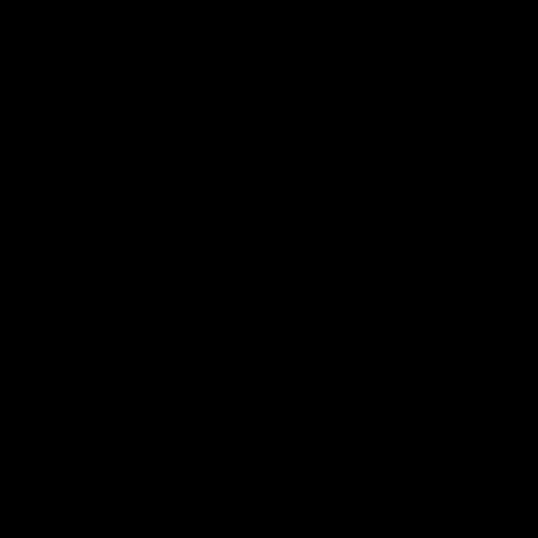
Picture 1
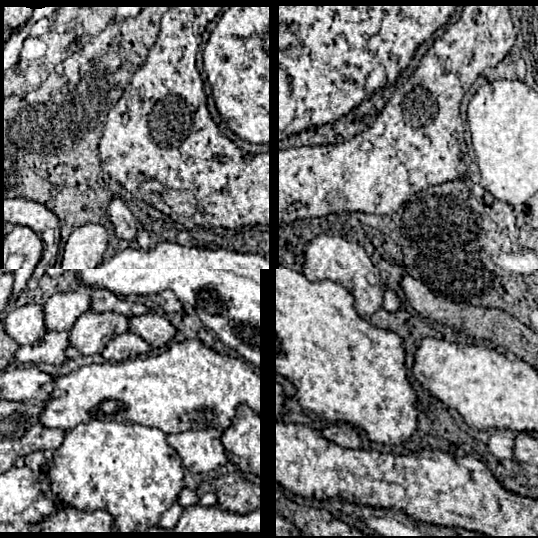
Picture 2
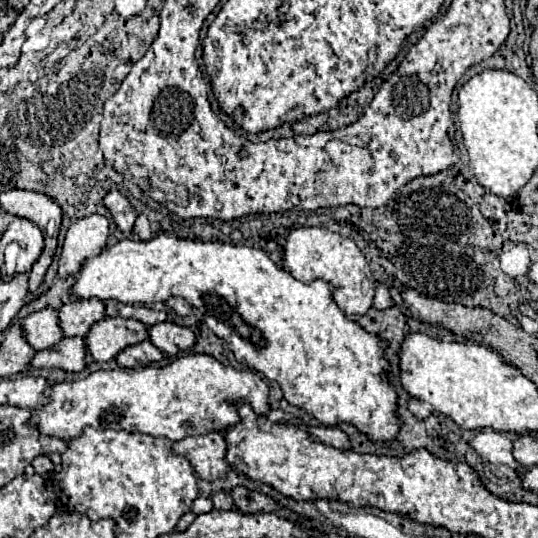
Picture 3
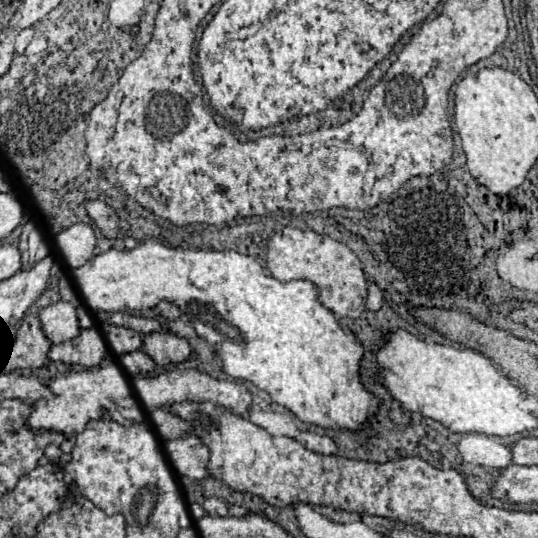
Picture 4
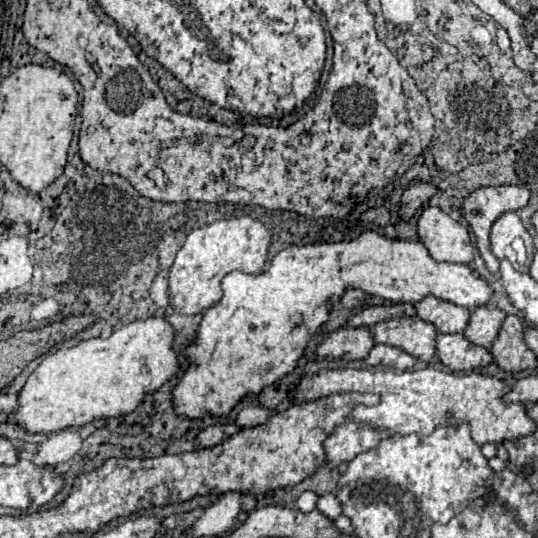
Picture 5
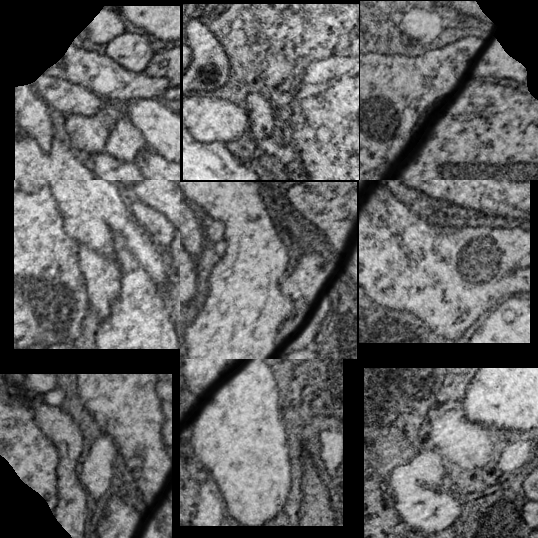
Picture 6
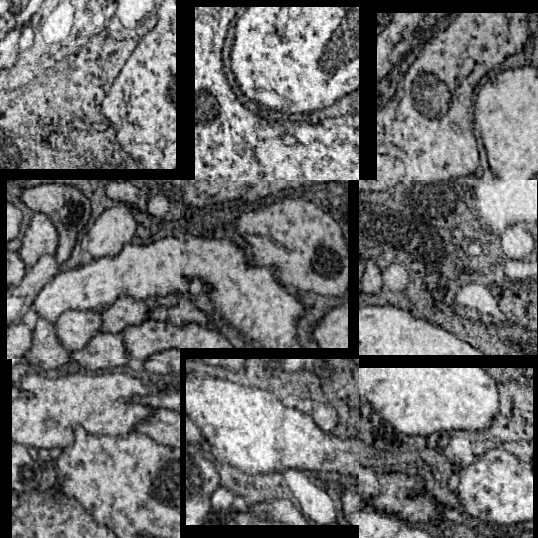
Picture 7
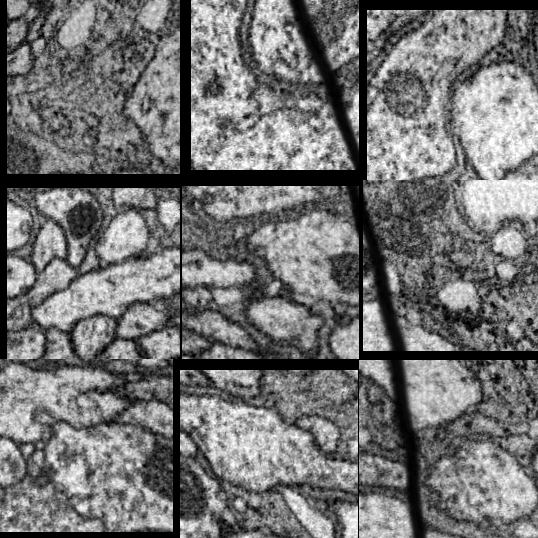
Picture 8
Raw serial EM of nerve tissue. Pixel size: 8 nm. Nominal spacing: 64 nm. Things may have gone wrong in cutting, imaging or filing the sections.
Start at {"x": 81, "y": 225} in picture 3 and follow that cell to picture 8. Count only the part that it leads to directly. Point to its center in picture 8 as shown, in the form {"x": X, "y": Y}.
{"x": 128, "y": 234}

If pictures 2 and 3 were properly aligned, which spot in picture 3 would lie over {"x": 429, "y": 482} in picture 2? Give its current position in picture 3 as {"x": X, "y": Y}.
{"x": 422, "y": 484}

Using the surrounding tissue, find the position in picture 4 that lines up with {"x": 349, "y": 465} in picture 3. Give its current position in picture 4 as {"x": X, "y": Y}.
{"x": 337, "y": 472}

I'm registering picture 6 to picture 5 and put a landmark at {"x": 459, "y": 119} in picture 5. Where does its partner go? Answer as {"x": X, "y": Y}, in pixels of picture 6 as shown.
{"x": 297, "y": 36}

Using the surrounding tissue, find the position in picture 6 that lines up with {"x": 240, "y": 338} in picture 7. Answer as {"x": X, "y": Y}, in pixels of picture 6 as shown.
{"x": 206, "y": 311}

